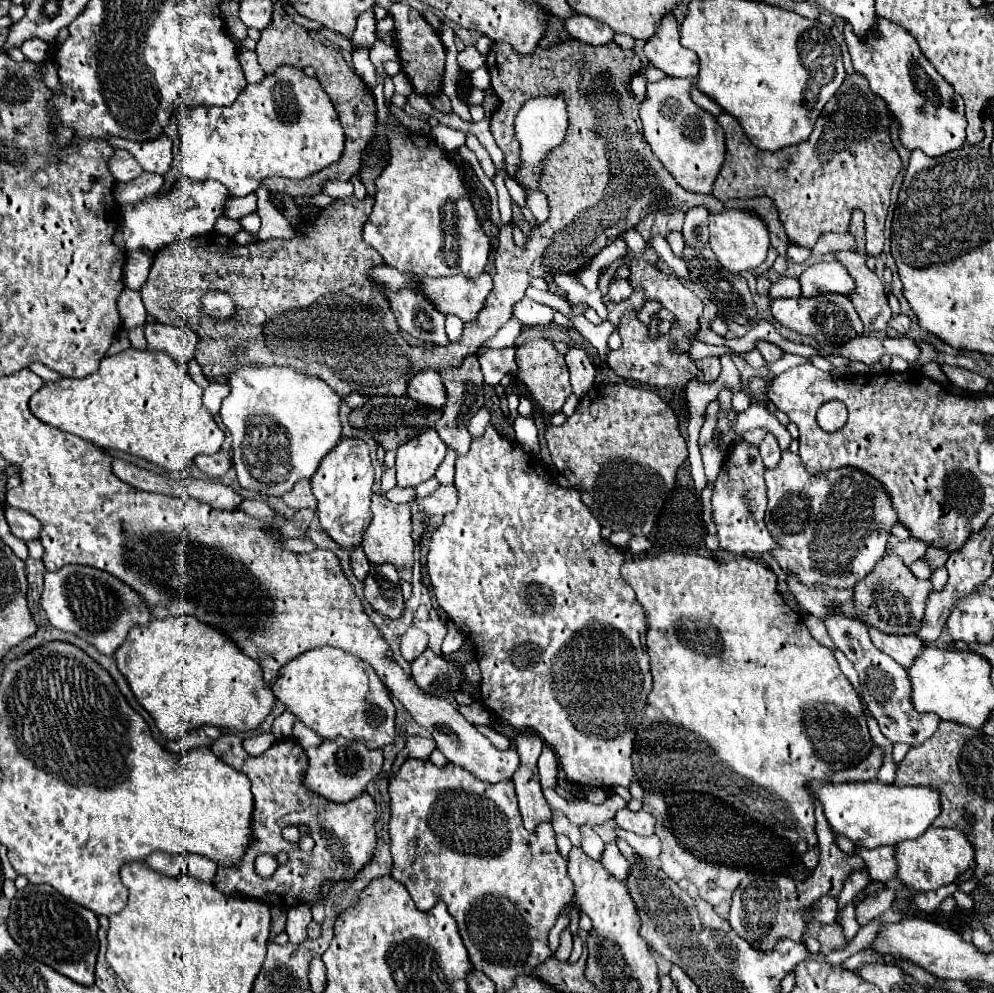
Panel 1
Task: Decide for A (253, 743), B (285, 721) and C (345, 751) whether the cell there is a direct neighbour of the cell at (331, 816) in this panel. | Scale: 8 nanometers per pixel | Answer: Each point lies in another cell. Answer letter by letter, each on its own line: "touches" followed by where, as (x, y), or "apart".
A: touches (250, 753)
B: touches (283, 738)
C: touches (317, 795)

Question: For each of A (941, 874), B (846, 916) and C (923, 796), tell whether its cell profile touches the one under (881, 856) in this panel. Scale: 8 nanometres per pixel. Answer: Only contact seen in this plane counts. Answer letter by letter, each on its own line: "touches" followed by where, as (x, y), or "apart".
A: touches (895, 861)
B: apart
C: touches (873, 848)

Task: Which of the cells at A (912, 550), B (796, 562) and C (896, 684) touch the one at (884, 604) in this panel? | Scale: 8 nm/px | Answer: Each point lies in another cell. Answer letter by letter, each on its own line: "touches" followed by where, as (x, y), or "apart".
A: touches (898, 557)
B: touches (870, 571)
C: touches (863, 622)

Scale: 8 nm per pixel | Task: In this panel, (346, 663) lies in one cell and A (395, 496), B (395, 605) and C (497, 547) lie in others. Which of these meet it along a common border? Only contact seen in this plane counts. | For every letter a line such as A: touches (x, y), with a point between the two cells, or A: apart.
A: apart
B: apart
C: apart

